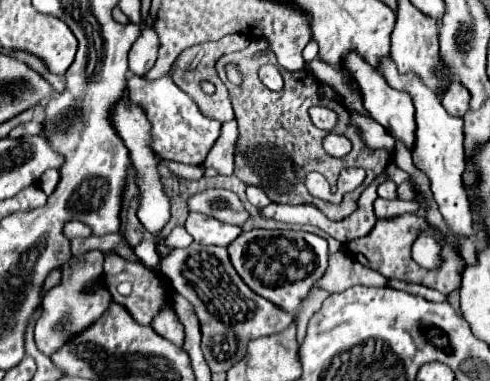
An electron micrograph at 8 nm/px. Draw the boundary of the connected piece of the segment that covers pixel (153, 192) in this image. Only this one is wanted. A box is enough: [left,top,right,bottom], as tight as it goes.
[109,89,173,259]

